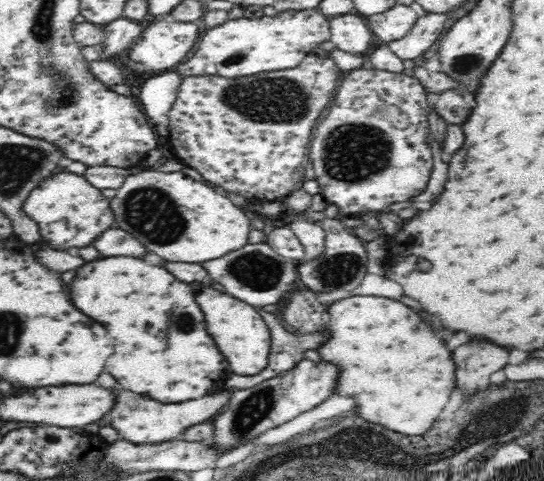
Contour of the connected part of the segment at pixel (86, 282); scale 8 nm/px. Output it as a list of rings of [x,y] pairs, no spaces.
[[[104,258],[78,268],[74,282],[70,284],[70,296],[74,306],[102,324],[114,338],[116,352],[106,362],[106,372],[112,374],[122,390],[132,390],[136,394],[150,396],[158,402],[186,402],[200,398],[210,392],[210,388],[222,388],[226,377],[232,372],[228,361],[208,335],[204,324],[204,313],[194,301],[199,283],[184,284],[176,280],[170,272],[158,266],[150,266],[138,258]]]

